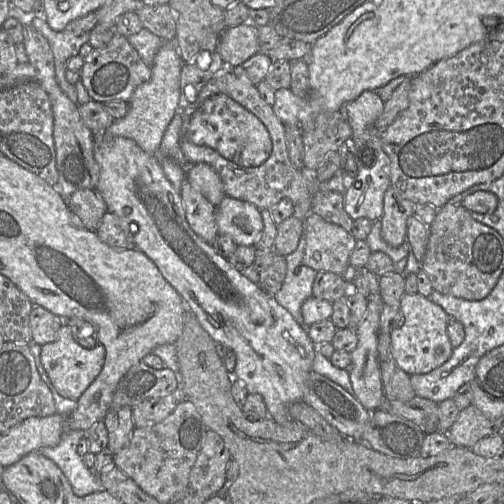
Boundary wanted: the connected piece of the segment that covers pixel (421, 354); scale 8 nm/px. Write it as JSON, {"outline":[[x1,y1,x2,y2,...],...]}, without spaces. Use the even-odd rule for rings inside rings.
{"outline":[[419,293,404,294,401,298,394,326,390,333,393,358,408,375,426,374,444,364,453,347,447,334,447,313,441,306]]}

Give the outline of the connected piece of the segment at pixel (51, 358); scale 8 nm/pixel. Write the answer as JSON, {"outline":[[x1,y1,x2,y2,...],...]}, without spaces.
{"outline":[[61,325,57,338,41,346,40,361,57,392,72,400,78,400,99,375,105,360,105,348,97,343,93,348,81,346,73,337,68,325]]}

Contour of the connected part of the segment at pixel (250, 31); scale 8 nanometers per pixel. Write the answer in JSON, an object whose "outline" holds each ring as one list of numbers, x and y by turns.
{"outline":[[250,22,227,28,221,35,217,52,226,67,236,67,259,52,258,27]]}

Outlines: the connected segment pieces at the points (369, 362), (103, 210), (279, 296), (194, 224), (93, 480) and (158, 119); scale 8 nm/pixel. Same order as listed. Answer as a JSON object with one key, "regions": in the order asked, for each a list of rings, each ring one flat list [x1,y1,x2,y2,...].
{"regions":[[[380,293,369,297,367,312,361,323,355,329,358,344,355,350,350,353,352,363,348,369,355,397,371,412,381,408,384,403,384,390,377,350,380,315,384,305]],[[80,189,67,200,68,208,89,230,96,231,102,218,108,212,107,206,96,190]],[[304,228,304,234,301,236,296,250,291,254,285,256,285,260,287,263,287,273,281,289,275,294,274,297,282,307,284,307,287,311,291,313,294,319,301,326,303,326,307,332,309,326,306,326,304,324,301,308,303,303,308,298,313,296,313,284,317,276,317,271,303,264,305,248,306,248,306,237,305,237,305,228]],[[188,179,183,180,180,194,191,229,210,245,217,237,216,207,195,190]],[[68,430,56,446,38,450,60,468,73,493,79,497,104,490,99,477,85,466,82,457,77,453,77,445,83,437,86,437,86,431]],[[174,41,165,42,154,57,150,80,135,89,128,102,128,113,123,118,114,120,105,133,112,137,132,139,146,153,157,154,164,133,179,104,179,80,183,64]]]}

